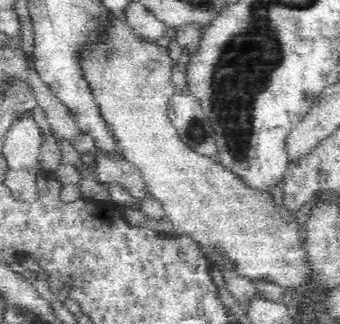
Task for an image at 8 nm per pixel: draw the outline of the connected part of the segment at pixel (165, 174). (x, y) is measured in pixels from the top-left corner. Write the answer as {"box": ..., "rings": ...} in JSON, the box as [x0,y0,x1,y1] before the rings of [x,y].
{"box":[84,21,315,290],"rings":[[[114,21],[110,29],[112,33],[105,44],[87,52],[84,50],[86,79],[94,89],[103,118],[115,132],[122,148],[122,158],[139,170],[147,190],[161,202],[164,215],[183,234],[199,243],[209,261],[224,259],[232,267],[232,273],[238,273],[240,277],[251,282],[268,281],[284,290],[315,285],[313,268],[309,266],[303,242],[304,230],[297,221],[303,215],[289,210],[283,202],[277,205],[271,190],[249,186],[243,176],[229,170],[222,161],[202,155],[183,142],[167,113],[171,96],[176,92],[172,77],[173,61],[168,49],[142,40],[125,22]]]}

